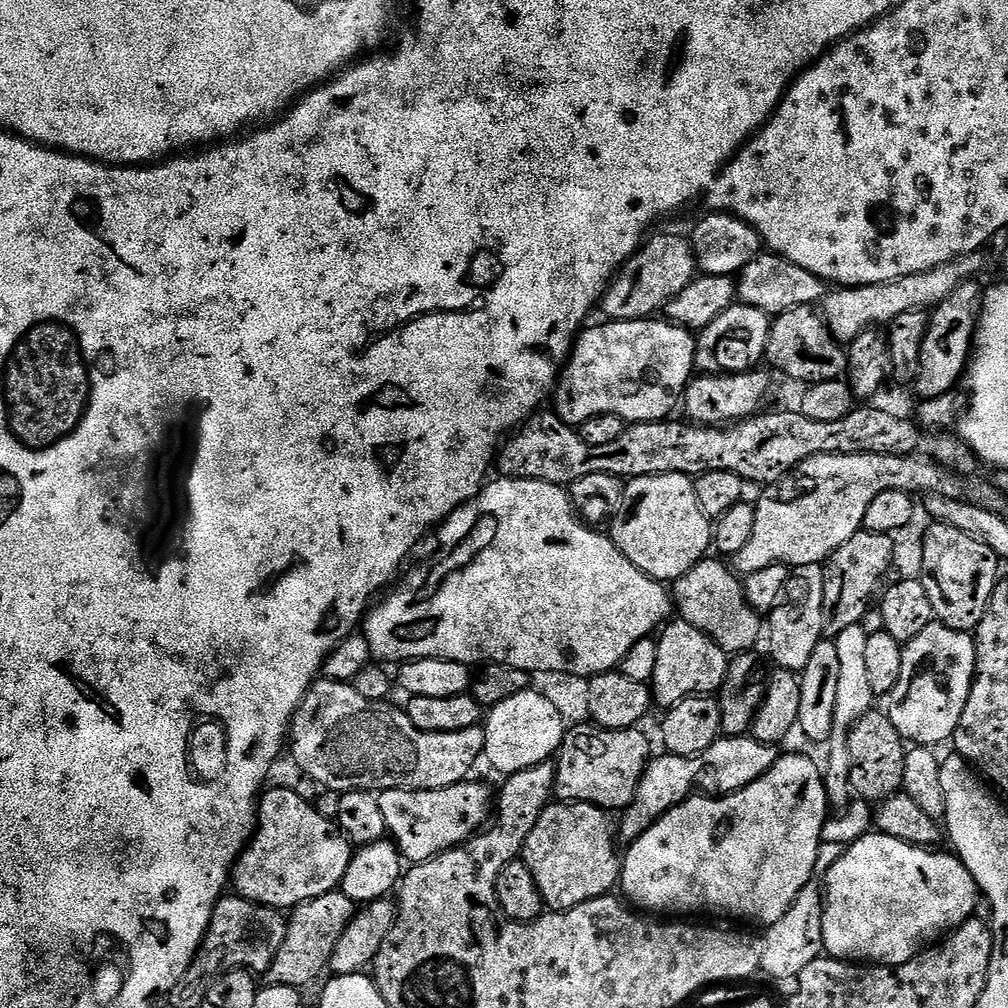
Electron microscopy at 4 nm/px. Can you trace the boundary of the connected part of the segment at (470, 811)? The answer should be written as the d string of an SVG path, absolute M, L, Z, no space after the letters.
M469 778L462 784L438 790L385 788L379 793L387 835L398 845L405 861L420 864L424 860L432 860L446 850L465 844L485 827L494 804L494 796L493 793L488 793L486 785L475 784L474 780Z

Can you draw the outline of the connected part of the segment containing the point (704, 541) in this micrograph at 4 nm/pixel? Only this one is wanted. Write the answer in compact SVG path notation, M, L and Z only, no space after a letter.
M677 472L631 477L623 485L615 508L616 517L612 520L610 535L616 549L653 580L675 582L705 559L713 547L714 524L698 506L693 477Z

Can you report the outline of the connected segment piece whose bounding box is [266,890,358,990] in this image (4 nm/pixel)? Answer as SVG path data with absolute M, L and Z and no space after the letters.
M339 890L322 894L321 897L308 900L291 909L286 920L288 925L286 938L274 962L268 968L267 983L307 989L306 986L311 980L318 979L323 972L326 972L330 958L334 954L334 946L338 946L338 938L342 938L342 930L346 930L346 926L357 911L357 905Z

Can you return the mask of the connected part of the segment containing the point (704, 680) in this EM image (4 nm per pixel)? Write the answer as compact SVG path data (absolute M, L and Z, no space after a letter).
M676 618L665 623L656 645L658 666L654 666L650 687L655 703L659 707L661 704L661 709L667 710L687 696L715 693L726 678L730 663L729 653L723 652L705 632L690 626L684 620Z

